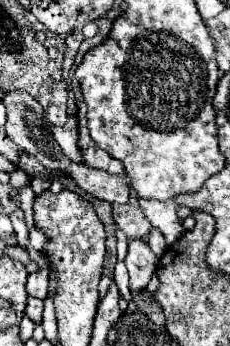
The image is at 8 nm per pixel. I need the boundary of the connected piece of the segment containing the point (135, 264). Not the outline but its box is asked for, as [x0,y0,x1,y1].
[124,239,158,291]

